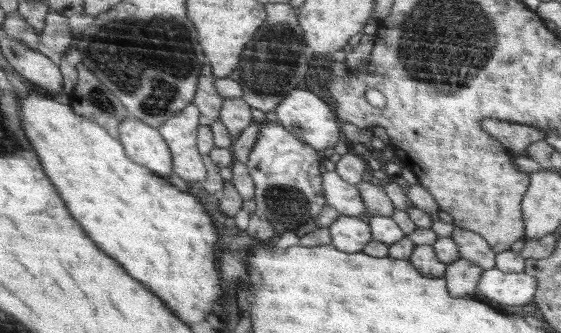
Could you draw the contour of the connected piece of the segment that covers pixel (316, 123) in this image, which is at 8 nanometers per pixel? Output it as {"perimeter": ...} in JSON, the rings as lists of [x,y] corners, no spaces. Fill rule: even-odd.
{"perimeter":[[[291,91],[275,112],[280,125],[314,149],[334,148],[342,141],[334,113],[312,91]]]}

